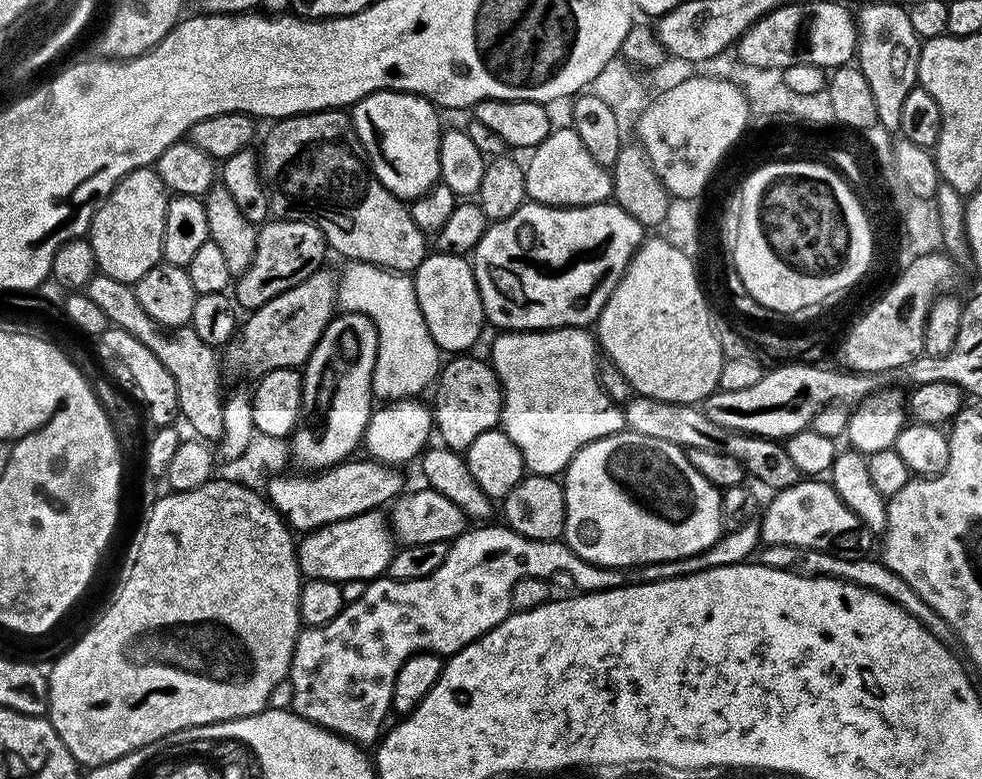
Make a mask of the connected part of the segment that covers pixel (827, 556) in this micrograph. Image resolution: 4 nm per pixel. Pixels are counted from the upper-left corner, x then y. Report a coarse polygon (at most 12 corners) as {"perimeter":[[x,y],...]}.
{"perimeter":[[765,545],[766,568],[829,576],[885,596],[942,641],[948,623],[879,558]]}

